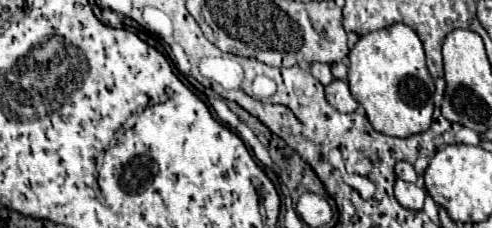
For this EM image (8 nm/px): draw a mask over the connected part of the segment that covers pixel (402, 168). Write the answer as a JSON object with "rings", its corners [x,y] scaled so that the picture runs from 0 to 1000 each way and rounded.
{"rings":[[[809,711],[805,719],[805,772],[813,781],[813,789],[825,789],[825,798],[846,798],[846,754],[841,754],[841,728],[837,719],[829,719],[829,711]]]}

